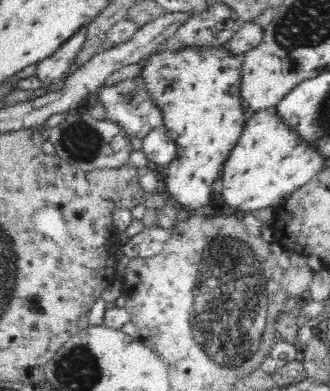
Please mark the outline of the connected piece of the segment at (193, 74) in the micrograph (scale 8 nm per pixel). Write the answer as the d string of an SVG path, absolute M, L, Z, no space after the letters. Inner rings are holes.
M223 45L214 46L214 48L191 48L190 46L178 52L152 53L143 61L140 76L146 81L148 93L156 99L158 107L162 109L163 124L176 146L174 158L162 168L165 189L163 194L168 198L172 197L178 207L191 213L206 212L206 206L212 204L213 193L219 186L224 162L242 136L248 113L239 87L241 66L240 57L229 54Z

